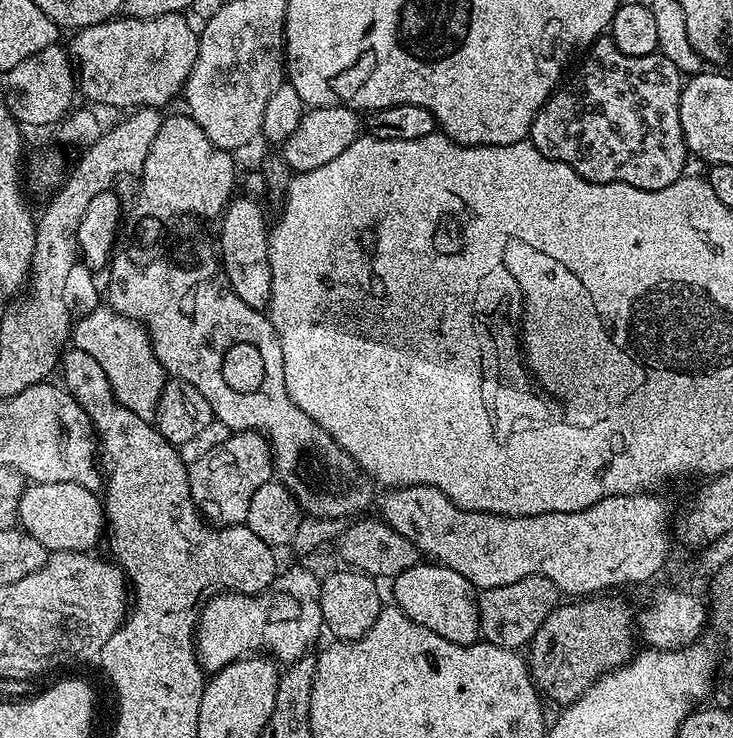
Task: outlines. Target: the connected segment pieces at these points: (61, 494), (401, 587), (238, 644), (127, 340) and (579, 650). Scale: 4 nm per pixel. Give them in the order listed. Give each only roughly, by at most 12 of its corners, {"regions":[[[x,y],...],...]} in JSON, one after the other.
{"regions":[[[74,482],[29,483],[18,524],[49,553],[92,552],[101,497]],[[418,562],[395,607],[446,642],[481,639],[478,592],[458,570]],[[318,576],[222,592],[194,639],[211,674],[263,654],[284,666],[324,631]],[[97,306],[70,340],[119,404],[155,413],[166,373],[144,325]],[[612,594],[561,603],[526,659],[567,706],[637,651],[634,608]]]}

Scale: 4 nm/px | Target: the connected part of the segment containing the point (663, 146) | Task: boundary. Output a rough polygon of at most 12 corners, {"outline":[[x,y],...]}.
{"outline":[[608,34],[530,143],[595,184],[653,192],[690,161],[682,73]]}

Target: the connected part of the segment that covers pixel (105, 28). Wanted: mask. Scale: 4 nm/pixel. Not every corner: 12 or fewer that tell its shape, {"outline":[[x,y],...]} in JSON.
{"outline":[[179,12],[113,18],[70,47],[79,95],[163,109],[200,38]]}

